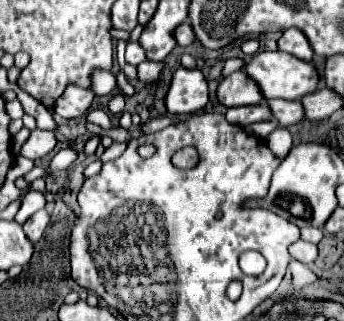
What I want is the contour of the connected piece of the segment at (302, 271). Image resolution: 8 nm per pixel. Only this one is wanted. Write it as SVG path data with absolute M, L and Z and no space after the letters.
M298 260L290 261L288 269L290 269L293 277L292 282L294 282L294 288L296 288L296 290L300 290L300 288L304 288L306 284L312 284L312 282L318 280L318 276L316 276L308 266L304 266L304 264L298 262Z

